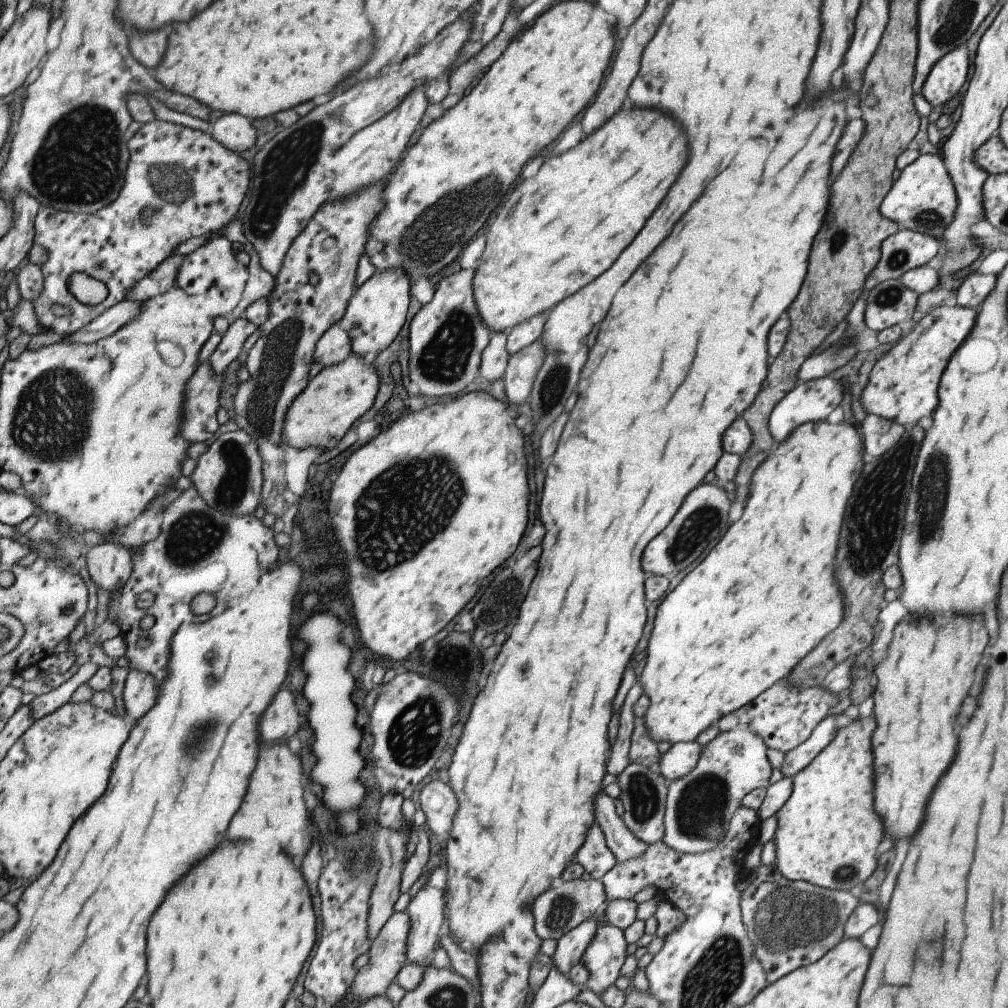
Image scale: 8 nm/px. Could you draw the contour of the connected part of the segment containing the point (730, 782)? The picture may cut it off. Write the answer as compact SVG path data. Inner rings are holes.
M731 729L719 732L700 750L695 768L677 780L667 782L666 805L662 818L664 833L661 840L680 853L700 853L713 848L727 832L731 815L741 806L742 798L753 789L768 787L771 766L766 757L766 744L753 731Z

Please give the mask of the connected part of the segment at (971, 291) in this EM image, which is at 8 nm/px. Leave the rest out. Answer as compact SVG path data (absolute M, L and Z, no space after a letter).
M974 271L956 283L956 304L965 308L978 309L983 299L994 288L996 276Z

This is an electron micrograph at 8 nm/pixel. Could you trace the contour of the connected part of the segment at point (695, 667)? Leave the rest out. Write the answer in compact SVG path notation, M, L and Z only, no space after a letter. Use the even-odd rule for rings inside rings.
M822 420L796 426L790 435L787 435L787 438L778 444L774 453L762 460L753 471L749 486L749 488L753 488L753 494L745 502L741 518L727 528L723 538L709 550L709 554L687 573L671 592L663 597L663 602L659 604L657 614L655 614L655 622L653 622L653 630L651 630L651 638L649 638L649 646L647 646L647 662L639 676L639 680L643 682L643 693L650 700L650 706L644 714L644 723L650 739L654 743L662 740L671 744L679 741L694 741L702 730L715 724L716 720L737 710L740 706L750 703L780 678L787 677L794 666L841 622L843 598L841 598L839 586L833 576L833 558L835 558L835 550L837 550L837 536L839 536L845 504L853 490L853 482L859 478L859 472L863 466L861 442L862 439L855 426L845 421L831 424Z

